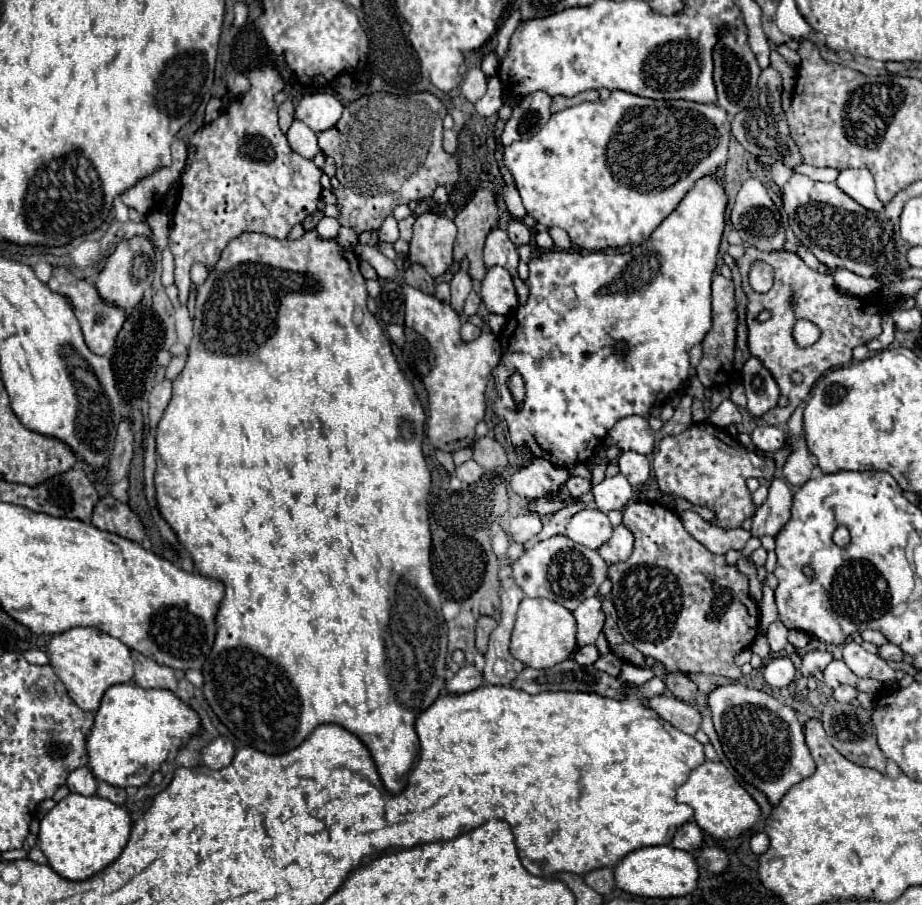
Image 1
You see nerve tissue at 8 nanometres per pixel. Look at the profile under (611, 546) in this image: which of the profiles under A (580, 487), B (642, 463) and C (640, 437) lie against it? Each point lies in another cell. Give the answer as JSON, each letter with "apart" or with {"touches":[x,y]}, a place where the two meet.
{"A":"apart","B":"apart","C":"apart"}

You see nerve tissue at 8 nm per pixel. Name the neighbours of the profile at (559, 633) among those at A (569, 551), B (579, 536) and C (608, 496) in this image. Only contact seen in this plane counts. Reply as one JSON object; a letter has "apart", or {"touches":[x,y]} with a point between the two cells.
{"A":{"touches":[550,600]},"B":"apart","C":"apart"}

